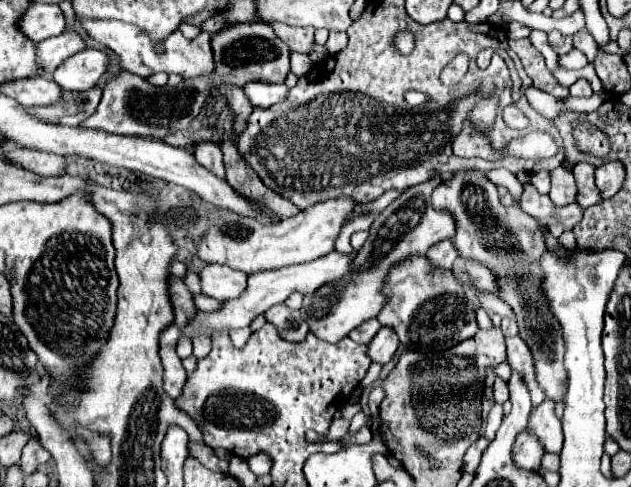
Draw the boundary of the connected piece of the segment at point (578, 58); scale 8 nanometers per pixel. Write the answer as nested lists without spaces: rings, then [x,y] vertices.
[[[573,49],[571,53],[567,53],[567,55],[563,55],[563,57],[559,57],[559,63],[561,65],[565,65],[565,67],[585,67],[587,65],[587,57],[581,53],[581,51],[577,51],[577,49]]]

